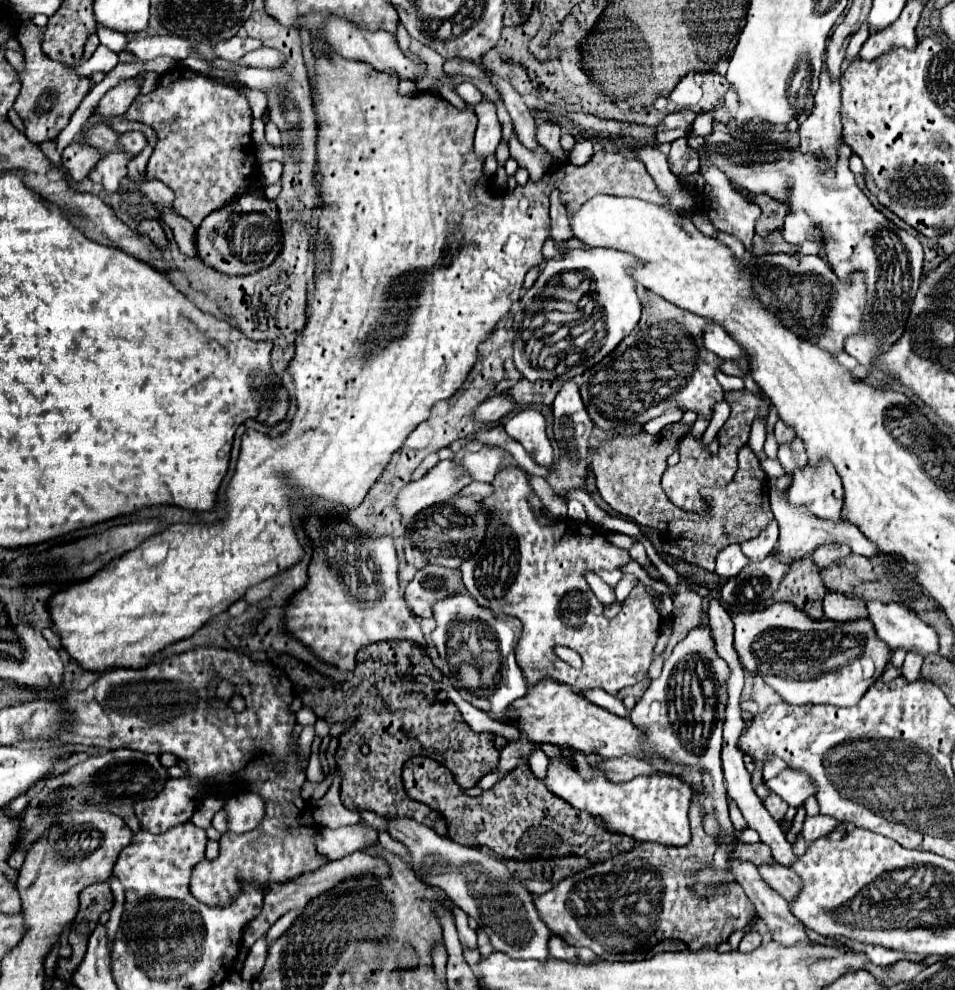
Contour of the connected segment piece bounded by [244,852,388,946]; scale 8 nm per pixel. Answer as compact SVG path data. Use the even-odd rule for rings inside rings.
M356 852L350 854L346 858L328 862L324 866L320 866L318 870L312 870L296 880L288 880L288 882L280 882L280 884L268 884L268 888L264 890L264 906L262 912L244 926L244 934L246 934L246 946L252 946L280 916L284 916L290 910L302 910L312 898L316 898L318 894L324 894L326 890L330 890L332 886L336 886L338 882L342 882L348 876L358 876L358 874L376 874L376 876L388 876L388 864L384 864L382 858L370 856L368 852Z

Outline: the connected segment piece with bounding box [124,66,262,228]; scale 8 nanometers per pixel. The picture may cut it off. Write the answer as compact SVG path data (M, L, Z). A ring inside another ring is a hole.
M178 66L160 76L160 82L152 94L136 96L124 118L132 122L142 122L156 132L158 142L150 156L146 178L164 182L176 196L172 202L174 212L190 220L196 228L200 228L200 222L208 214L212 214L212 210L220 210L228 202L232 202L232 198L240 198L242 194L254 194L262 188L262 184L258 182L260 166L256 160L254 142L250 138L252 112L242 90L212 82L210 76L196 74L184 66Z

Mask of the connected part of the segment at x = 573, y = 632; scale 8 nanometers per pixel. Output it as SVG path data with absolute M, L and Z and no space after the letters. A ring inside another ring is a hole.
M508 468L496 474L494 494L482 500L482 506L490 508L486 540L480 544L478 554L460 566L464 586L472 594L472 598L478 604L490 608L492 614L512 616L522 622L522 636L516 646L516 662L530 684L536 684L548 676L550 680L568 684L572 688L602 688L608 694L616 696L622 688L638 684L648 672L652 650L660 634L662 618L658 610L654 608L650 596L646 594L644 584L638 584L632 590L630 598L622 604L622 612L614 620L606 620L604 618L605 605L596 602L596 596L584 582L584 572L597 573L608 585L615 588L624 575L620 567L630 562L628 552L608 544L606 536L600 530L590 528L588 524L582 524L582 522L560 520L550 528L542 528L536 522L532 508L528 506L530 492L532 488L522 470ZM556 646L566 646L578 652L580 658L584 660L582 670L574 670L564 660L560 660L554 652Z

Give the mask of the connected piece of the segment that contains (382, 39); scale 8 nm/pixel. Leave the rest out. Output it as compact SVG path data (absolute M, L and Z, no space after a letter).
M328 18L326 20L326 26L324 26L324 36L328 38L330 42L330 48L338 54L342 54L344 58L348 60L362 60L362 62L368 62L372 64L376 70L380 72L386 72L386 74L392 74L396 78L406 78L406 80L414 80L416 76L424 74L426 72L426 66L424 64L416 64L412 60L408 60L398 42L394 40L392 34L388 32L372 32L372 30L366 30L366 28L358 28L354 24L350 24L348 20L344 18Z

